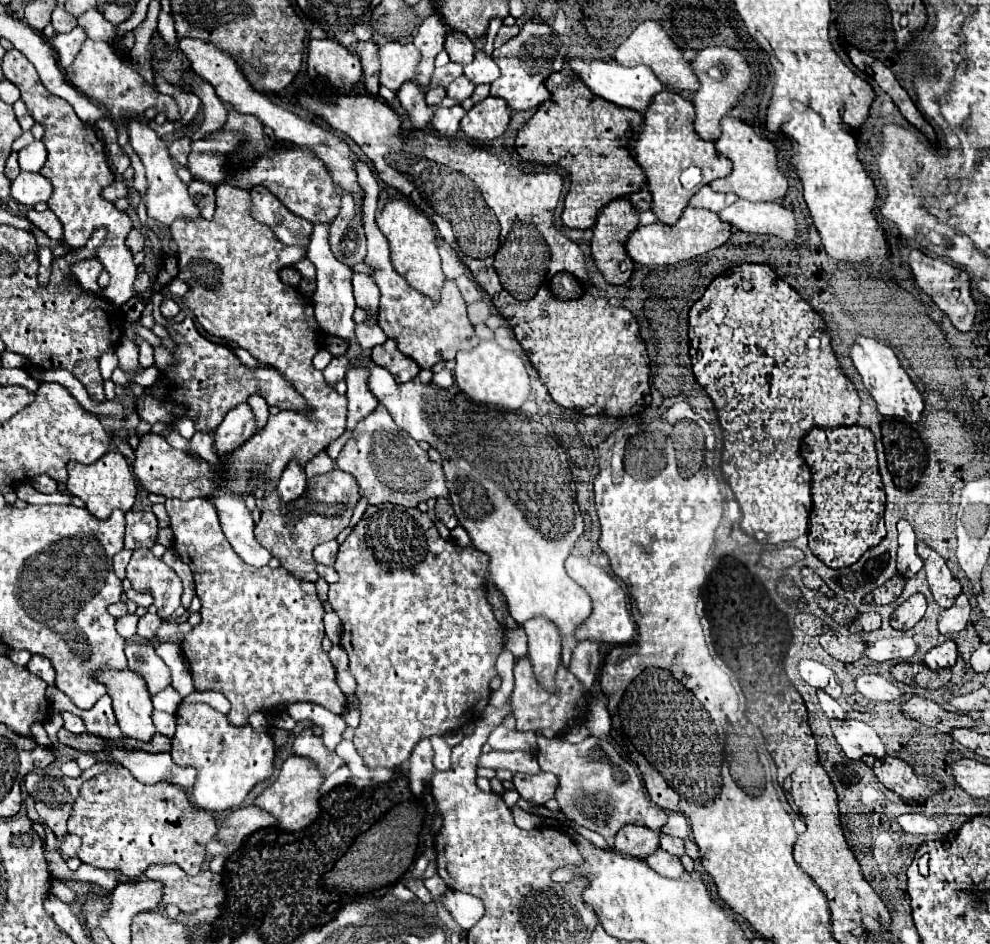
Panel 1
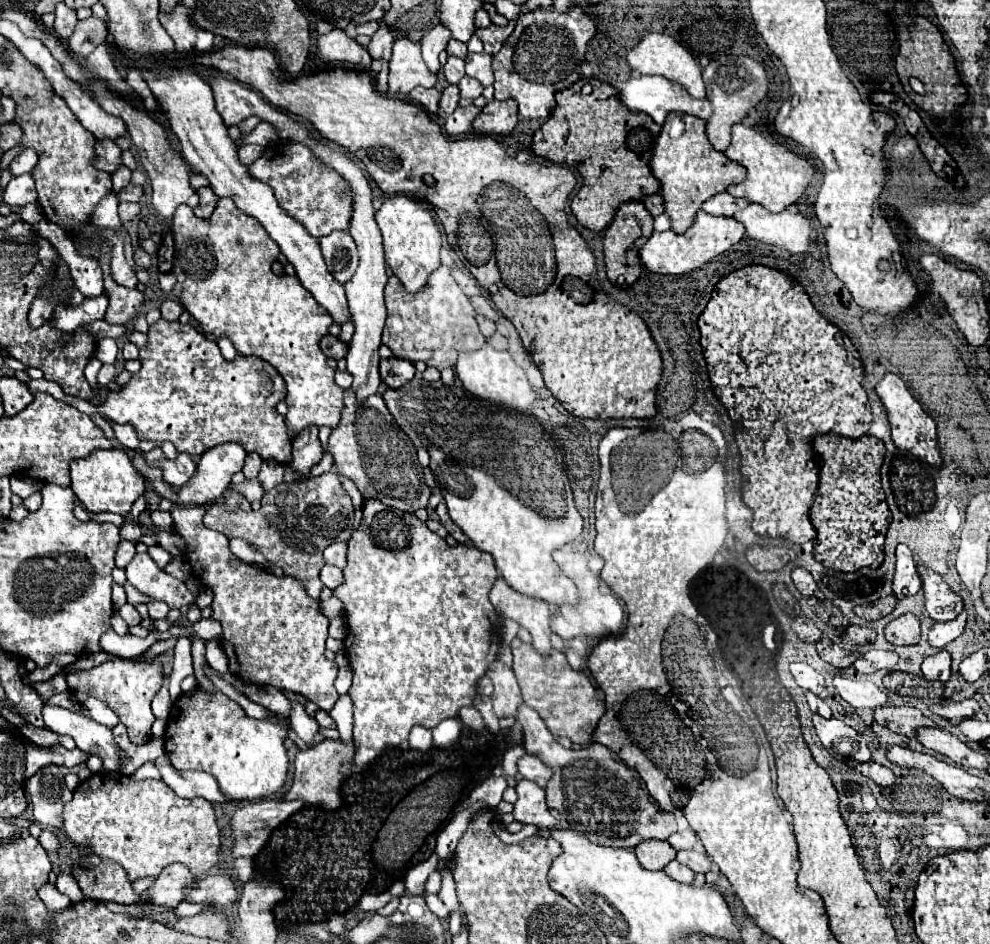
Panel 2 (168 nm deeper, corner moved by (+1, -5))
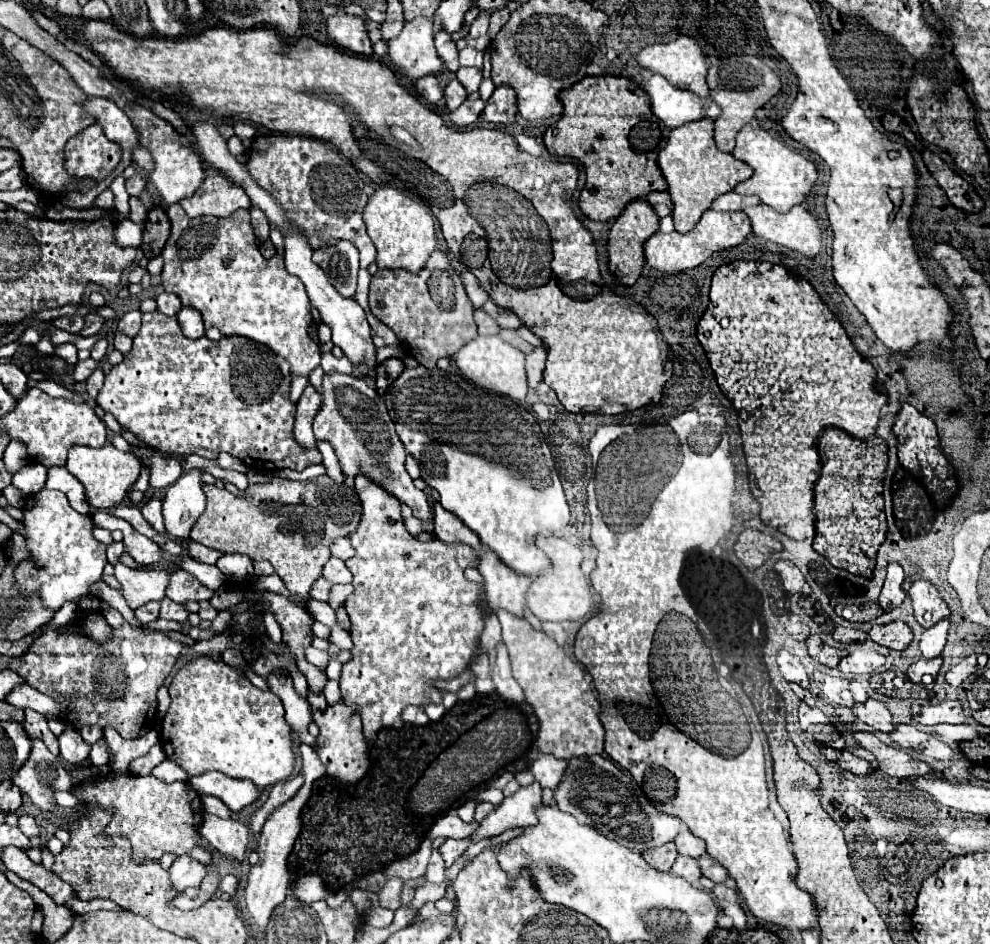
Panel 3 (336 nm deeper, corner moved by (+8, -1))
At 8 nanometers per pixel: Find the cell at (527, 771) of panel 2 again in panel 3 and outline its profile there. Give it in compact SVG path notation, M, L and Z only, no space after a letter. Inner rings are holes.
M540 754L540 756L532 762L530 772L534 774L536 782L538 782L542 788L556 790L556 788L558 788L558 782L562 782L562 778L564 778L564 774L566 774L566 760Z

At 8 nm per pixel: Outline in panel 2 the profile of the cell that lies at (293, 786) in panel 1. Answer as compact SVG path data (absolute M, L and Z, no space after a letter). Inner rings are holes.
M325 740L305 752L297 752L295 756L295 770L293 770L293 784L289 792L283 796L285 800L303 800L307 806L321 806L323 810L335 810L341 806L339 788L343 782L343 776L339 772L341 760L349 758L353 760L353 746L345 746L341 740Z

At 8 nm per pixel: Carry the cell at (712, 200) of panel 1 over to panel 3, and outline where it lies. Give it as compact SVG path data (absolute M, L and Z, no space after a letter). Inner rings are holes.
M728 192L728 194L722 194L714 200L712 210L738 212L738 210L746 210L746 206L758 206L758 204L760 204L760 200L756 196L742 196L736 192Z

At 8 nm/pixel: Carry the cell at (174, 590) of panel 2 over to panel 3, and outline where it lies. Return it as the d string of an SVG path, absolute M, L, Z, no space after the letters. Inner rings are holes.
M178 570L170 576L170 584L166 588L166 596L174 602L190 602L190 600L210 600L214 596L214 590L208 590L202 586L192 574L186 570Z

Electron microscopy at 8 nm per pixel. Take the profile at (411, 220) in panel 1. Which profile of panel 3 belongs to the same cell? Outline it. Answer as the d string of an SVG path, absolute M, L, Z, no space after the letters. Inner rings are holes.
M380 186L368 200L364 208L364 222L368 236L376 246L376 264L378 268L404 268L408 272L418 272L430 258L430 252L436 248L434 218L420 200L404 196L392 186Z

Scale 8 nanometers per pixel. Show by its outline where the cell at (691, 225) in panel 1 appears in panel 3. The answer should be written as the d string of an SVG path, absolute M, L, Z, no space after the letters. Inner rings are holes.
M706 210L700 218L700 222L694 226L690 234L680 234L680 232L656 232L646 244L644 244L644 256L646 262L660 270L660 272L680 272L680 270L690 270L700 266L708 256L714 252L738 246L746 240L746 236L752 232L750 218L744 212L714 212Z

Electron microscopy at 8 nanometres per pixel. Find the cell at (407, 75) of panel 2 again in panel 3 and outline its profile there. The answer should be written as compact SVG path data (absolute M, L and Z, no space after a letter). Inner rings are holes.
M414 18L406 22L400 36L390 40L388 60L402 76L410 80L418 80L426 74L438 74L444 62L438 58L434 48L432 20Z

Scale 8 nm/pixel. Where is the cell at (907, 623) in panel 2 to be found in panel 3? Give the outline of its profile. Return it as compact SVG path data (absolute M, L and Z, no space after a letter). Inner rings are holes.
M896 620L892 624L884 624L884 626L874 626L868 636L876 644L886 646L890 650L904 650L904 648L908 648L908 644L914 638L912 630L902 620Z

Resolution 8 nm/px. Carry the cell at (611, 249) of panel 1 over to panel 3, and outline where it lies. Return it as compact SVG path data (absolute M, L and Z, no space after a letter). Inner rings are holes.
M646 200L630 202L630 206L626 206L622 216L616 218L616 222L610 230L610 238L608 238L608 254L610 254L610 268L612 270L622 270L624 276L628 278L628 282L622 282L622 284L630 286L642 274L642 268L646 264L646 260L644 260L644 242L658 230L658 226L660 226L660 218L654 214L654 208Z

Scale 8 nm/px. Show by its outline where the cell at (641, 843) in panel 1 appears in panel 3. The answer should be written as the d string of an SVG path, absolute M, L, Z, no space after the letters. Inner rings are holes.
M670 842L670 844L664 844L664 846L658 846L658 848L650 848L646 852L642 852L644 860L656 868L658 872L670 872L670 866L674 864L674 858L678 856L678 850L676 846Z

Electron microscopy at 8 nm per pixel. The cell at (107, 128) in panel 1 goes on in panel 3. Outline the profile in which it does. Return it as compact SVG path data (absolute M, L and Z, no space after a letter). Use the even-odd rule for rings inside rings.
M136 148L136 150L134 150L134 162L136 162L140 168L144 168L146 172L150 172L150 170L154 168L152 156L150 156L150 152L148 152L146 148Z

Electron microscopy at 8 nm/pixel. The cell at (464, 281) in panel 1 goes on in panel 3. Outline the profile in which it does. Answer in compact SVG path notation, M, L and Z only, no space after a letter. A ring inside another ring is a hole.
M488 300L488 302L484 304L484 310L486 310L486 312L490 312L502 328L514 328L514 330L516 330L516 328L520 328L520 326L522 326L520 318L518 318L512 310L506 310L506 308L498 306L494 300Z

